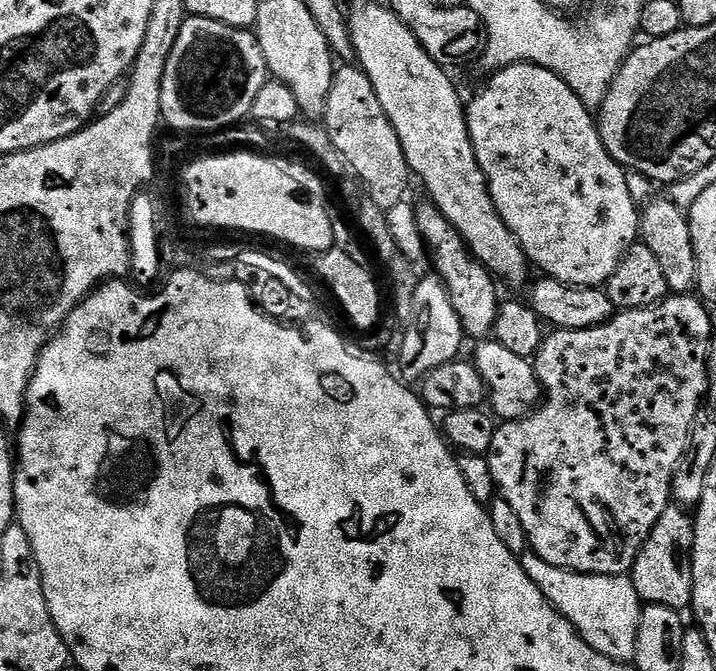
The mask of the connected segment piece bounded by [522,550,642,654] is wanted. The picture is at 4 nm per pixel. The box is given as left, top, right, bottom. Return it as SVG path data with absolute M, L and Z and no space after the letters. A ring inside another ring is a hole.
M528 550L523 553L522 556L522 563L526 571L530 574L530 578L536 585L538 585L542 591L544 592L545 598L552 603L553 606L558 608L560 610L560 613L566 617L568 617L569 620L571 620L572 625L575 628L579 628L580 635L584 637L585 640L599 646L601 649L604 650L613 650L612 648L625 648L626 651L628 651L628 654L635 653L636 651L636 627L640 623L640 614L642 611L642 601L640 598L640 595L634 590L634 586L632 585L631 579L627 575L624 576L616 576L620 574L613 574L612 572L582 572L579 570L569 570L566 568L557 568L555 564L547 564L545 560L541 560L539 556L536 555L535 552ZM612 617L614 621L618 622L620 620L626 622L627 628L607 628L606 625L603 624L604 621L607 620L607 618Z

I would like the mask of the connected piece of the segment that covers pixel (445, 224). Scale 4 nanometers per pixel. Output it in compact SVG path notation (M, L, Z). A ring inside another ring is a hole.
M424 202L416 208L418 230L422 234L430 257L430 264L435 275L444 281L450 294L450 302L454 302L454 310L458 310L458 318L462 322L465 333L469 337L488 338L493 335L496 326L496 315L502 303L501 297L496 297L497 281L487 268L480 265L475 256L469 253L464 240L450 226L450 222L431 202Z

